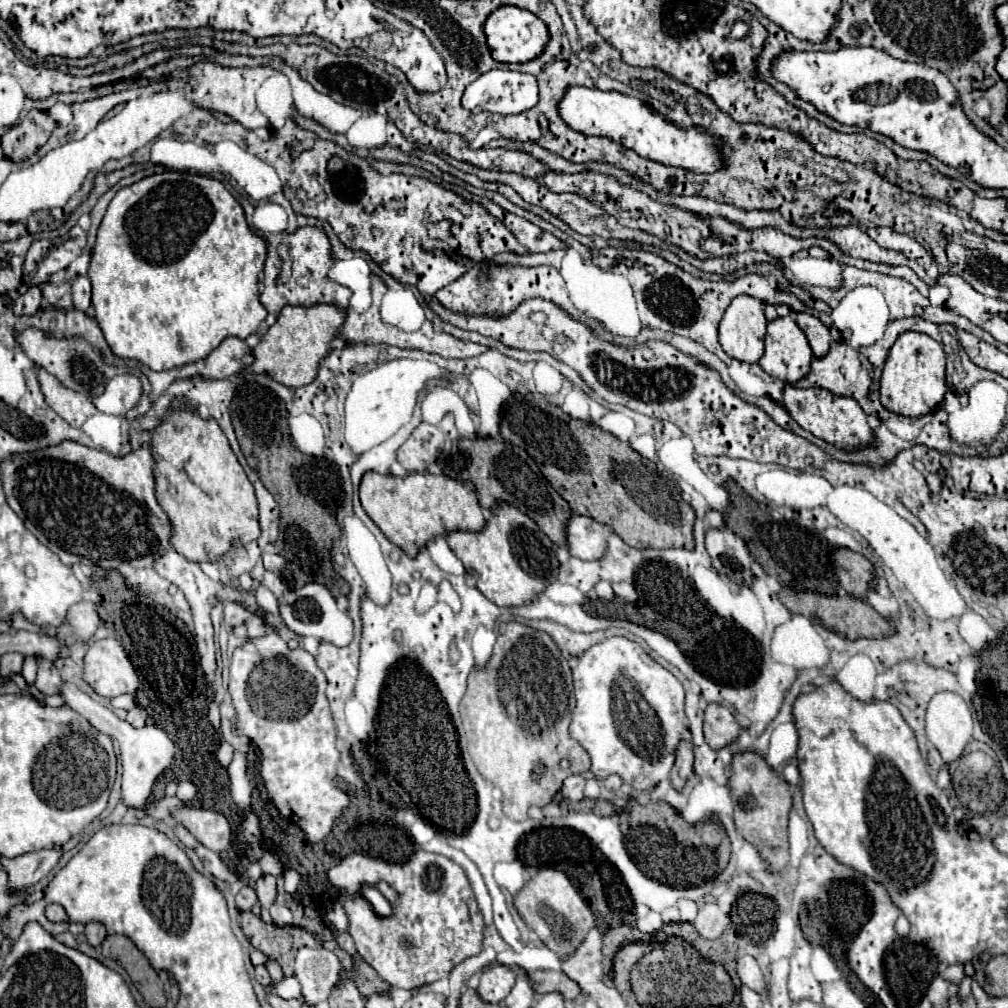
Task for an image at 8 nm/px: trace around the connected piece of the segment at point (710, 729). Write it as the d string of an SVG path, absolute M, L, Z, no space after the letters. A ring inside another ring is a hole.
M710 703L704 713L704 737L712 749L720 749L728 743L732 743L740 733L740 725L736 721L736 715L732 709Z

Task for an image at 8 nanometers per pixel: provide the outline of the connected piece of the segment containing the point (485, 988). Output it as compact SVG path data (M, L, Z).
M492 963L482 969L478 995L488 1003L500 1003L506 999L510 989L514 987L514 971L508 965Z

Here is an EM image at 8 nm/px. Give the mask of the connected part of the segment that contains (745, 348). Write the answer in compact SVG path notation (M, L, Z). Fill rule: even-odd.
M738 295L720 321L718 339L722 349L734 359L756 363L764 353L766 323L764 303L756 297Z

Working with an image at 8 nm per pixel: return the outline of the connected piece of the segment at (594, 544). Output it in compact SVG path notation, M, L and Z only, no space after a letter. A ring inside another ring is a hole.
M572 515L566 523L566 547L568 553L578 559L598 559L604 553L606 529L592 517Z

